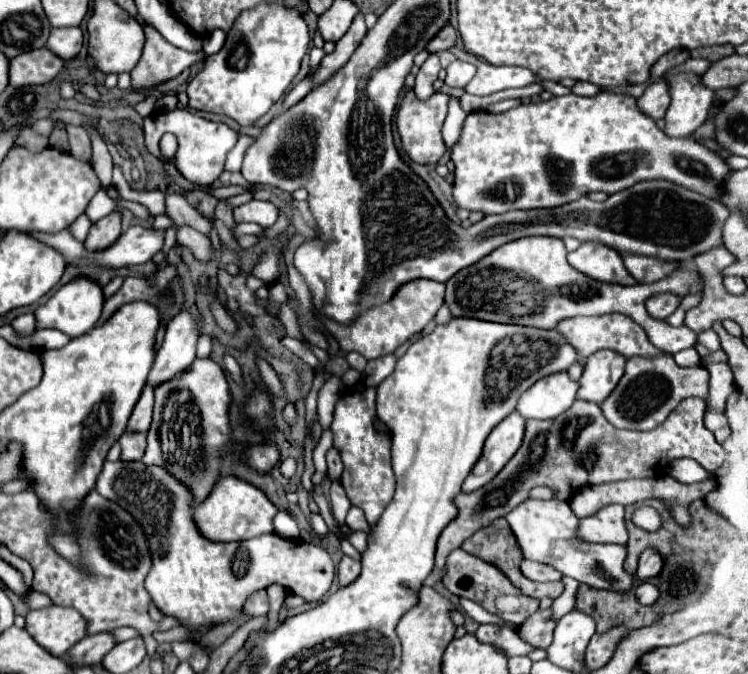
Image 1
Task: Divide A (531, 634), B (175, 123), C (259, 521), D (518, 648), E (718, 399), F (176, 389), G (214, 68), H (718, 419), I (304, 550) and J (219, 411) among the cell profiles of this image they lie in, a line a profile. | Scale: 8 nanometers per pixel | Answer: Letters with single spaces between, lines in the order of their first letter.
A
B
C
D
E
F J
G
H
I

